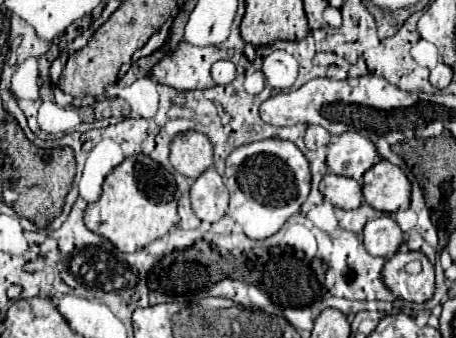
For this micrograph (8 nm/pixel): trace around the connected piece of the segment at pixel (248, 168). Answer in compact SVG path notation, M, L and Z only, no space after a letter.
M279 140L251 142L235 148L227 158L223 182L233 198L229 214L237 224L243 226L245 236L251 240L273 236L287 222L287 218L299 212L311 190L307 158L291 142Z

